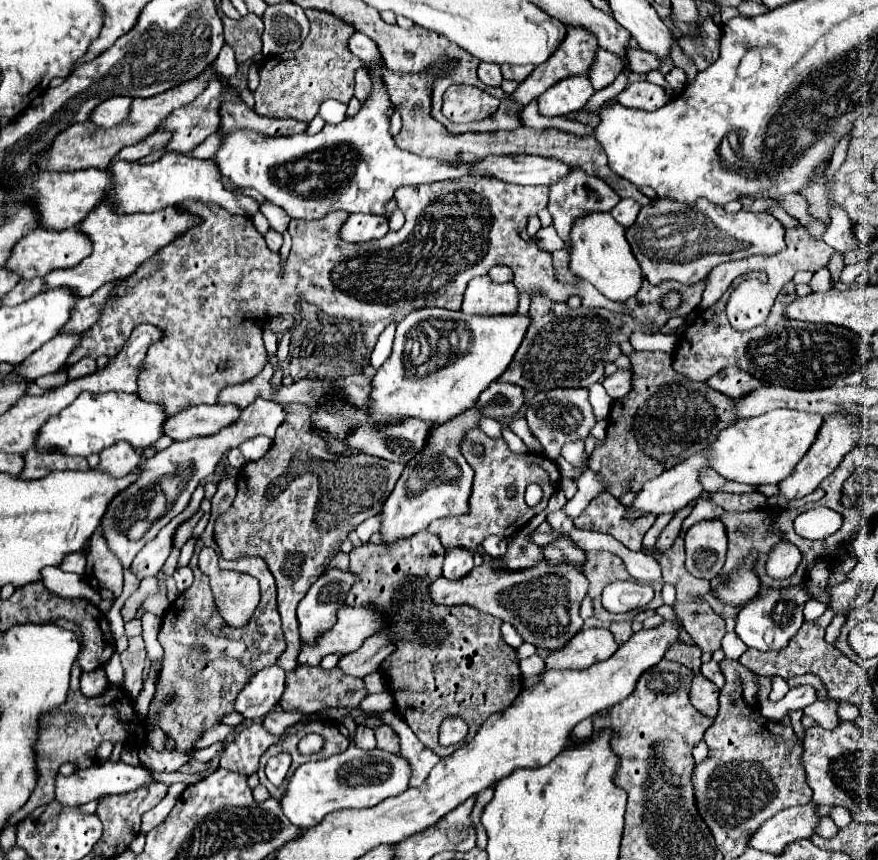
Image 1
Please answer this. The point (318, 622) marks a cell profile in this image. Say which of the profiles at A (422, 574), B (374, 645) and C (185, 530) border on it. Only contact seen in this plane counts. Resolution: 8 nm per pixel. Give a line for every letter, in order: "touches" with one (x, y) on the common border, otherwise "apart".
A: touches (356, 583)
B: apart
C: apart

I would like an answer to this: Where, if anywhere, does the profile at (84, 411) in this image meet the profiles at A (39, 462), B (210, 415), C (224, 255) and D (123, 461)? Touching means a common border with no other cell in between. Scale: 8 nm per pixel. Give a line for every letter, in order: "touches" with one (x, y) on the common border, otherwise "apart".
A: touches (59, 452)
B: touches (164, 424)
C: touches (153, 401)
D: touches (116, 443)

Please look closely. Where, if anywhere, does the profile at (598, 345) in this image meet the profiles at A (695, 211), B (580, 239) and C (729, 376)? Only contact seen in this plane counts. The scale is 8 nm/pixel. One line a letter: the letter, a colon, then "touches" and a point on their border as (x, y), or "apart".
A: touches (658, 283)
B: touches (635, 292)
C: apart

